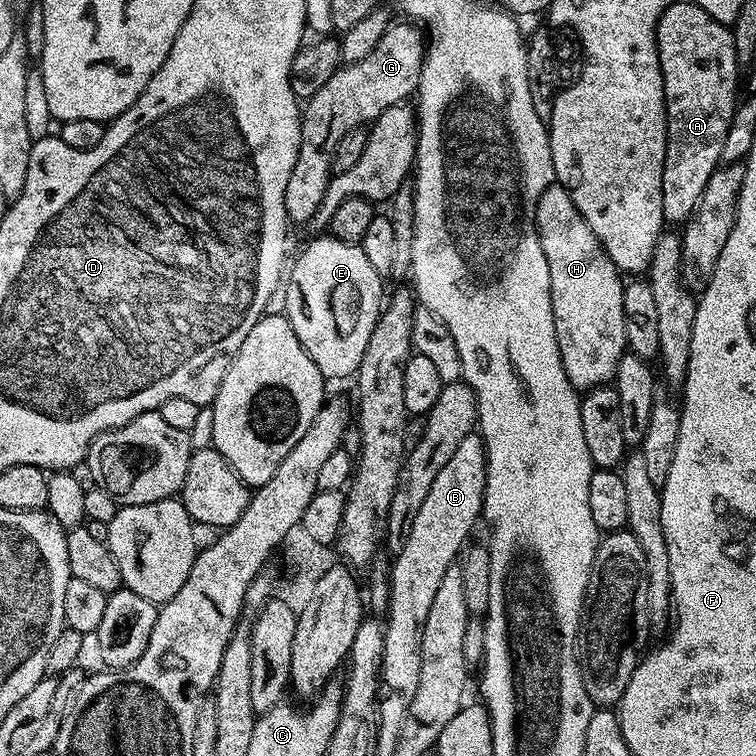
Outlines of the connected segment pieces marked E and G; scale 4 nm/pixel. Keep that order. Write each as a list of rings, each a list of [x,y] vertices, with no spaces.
[[[331,234],[317,236],[320,237],[310,241],[293,264],[291,261],[290,271],[286,276],[286,287],[283,289],[285,292],[282,312],[287,316],[290,326],[294,326],[294,334],[298,334],[298,342],[302,342],[314,366],[318,366],[325,381],[332,382],[344,380],[347,376],[348,379],[355,377],[362,362],[362,354],[366,354],[366,345],[370,343],[370,334],[374,334],[380,309],[386,300],[385,281],[378,274],[378,270],[374,270],[373,264],[367,260],[359,244],[342,242]]]
[[[393,22],[388,25],[388,29],[378,38],[378,46],[362,58],[362,62],[344,64],[336,69],[336,73],[303,105],[302,119],[300,121],[300,149],[298,158],[294,162],[294,170],[290,170],[290,182],[286,182],[286,194],[284,195],[284,209],[289,221],[293,225],[305,224],[311,221],[312,216],[322,204],[322,198],[328,189],[328,181],[332,179],[332,155],[334,146],[338,146],[338,138],[346,134],[346,130],[364,128],[371,125],[390,106],[407,101],[415,93],[422,66],[424,65],[424,54],[426,51],[426,36],[415,23]]]

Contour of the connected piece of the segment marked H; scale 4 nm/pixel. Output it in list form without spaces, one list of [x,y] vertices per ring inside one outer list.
[[[554,182],[538,198],[536,229],[550,266],[550,302],[554,310],[554,334],[562,354],[566,378],[577,390],[601,388],[615,381],[618,362],[624,357],[626,322],[622,318],[622,294],[625,281],[598,242],[594,230],[586,226],[586,218],[578,214],[578,206],[558,182]]]

